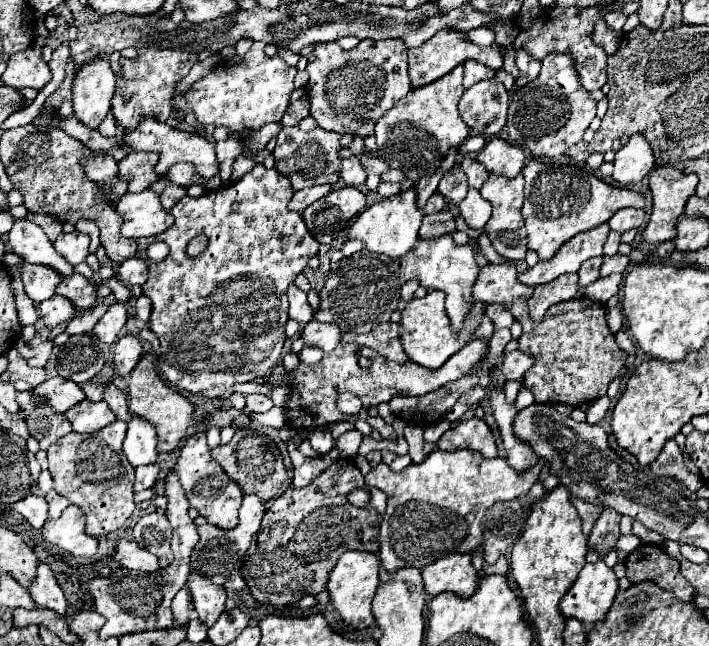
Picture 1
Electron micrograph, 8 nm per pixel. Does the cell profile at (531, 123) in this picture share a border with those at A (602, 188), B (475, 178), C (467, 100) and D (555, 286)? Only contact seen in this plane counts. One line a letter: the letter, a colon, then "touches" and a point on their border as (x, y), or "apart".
A: touches (546, 160)
B: apart
C: touches (509, 102)
D: apart

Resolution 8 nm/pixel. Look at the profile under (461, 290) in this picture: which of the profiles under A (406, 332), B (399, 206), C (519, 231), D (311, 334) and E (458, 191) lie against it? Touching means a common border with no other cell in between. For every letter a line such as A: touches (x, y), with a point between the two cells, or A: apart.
A: touches (448, 315)
B: touches (388, 255)
C: apart
D: touches (329, 323)
E: apart

